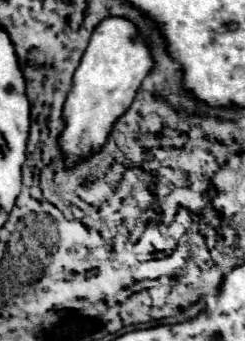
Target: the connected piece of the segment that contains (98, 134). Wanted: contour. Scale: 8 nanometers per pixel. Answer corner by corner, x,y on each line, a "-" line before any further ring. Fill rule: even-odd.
107,17
97,25
81,65
73,75
73,89
63,107
67,127
61,135
61,147
67,153
69,165
103,147
113,123
129,109
143,79
153,71
153,63
147,39
139,35
133,21

